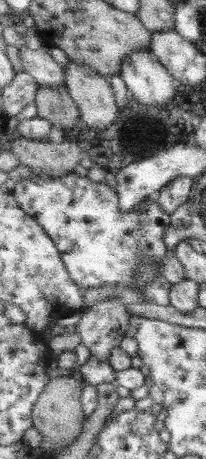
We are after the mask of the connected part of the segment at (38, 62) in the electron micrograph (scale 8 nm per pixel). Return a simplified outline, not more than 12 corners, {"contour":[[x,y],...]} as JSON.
{"contour":[[46,46],[22,47],[24,71],[39,86],[66,87],[65,68]]}

